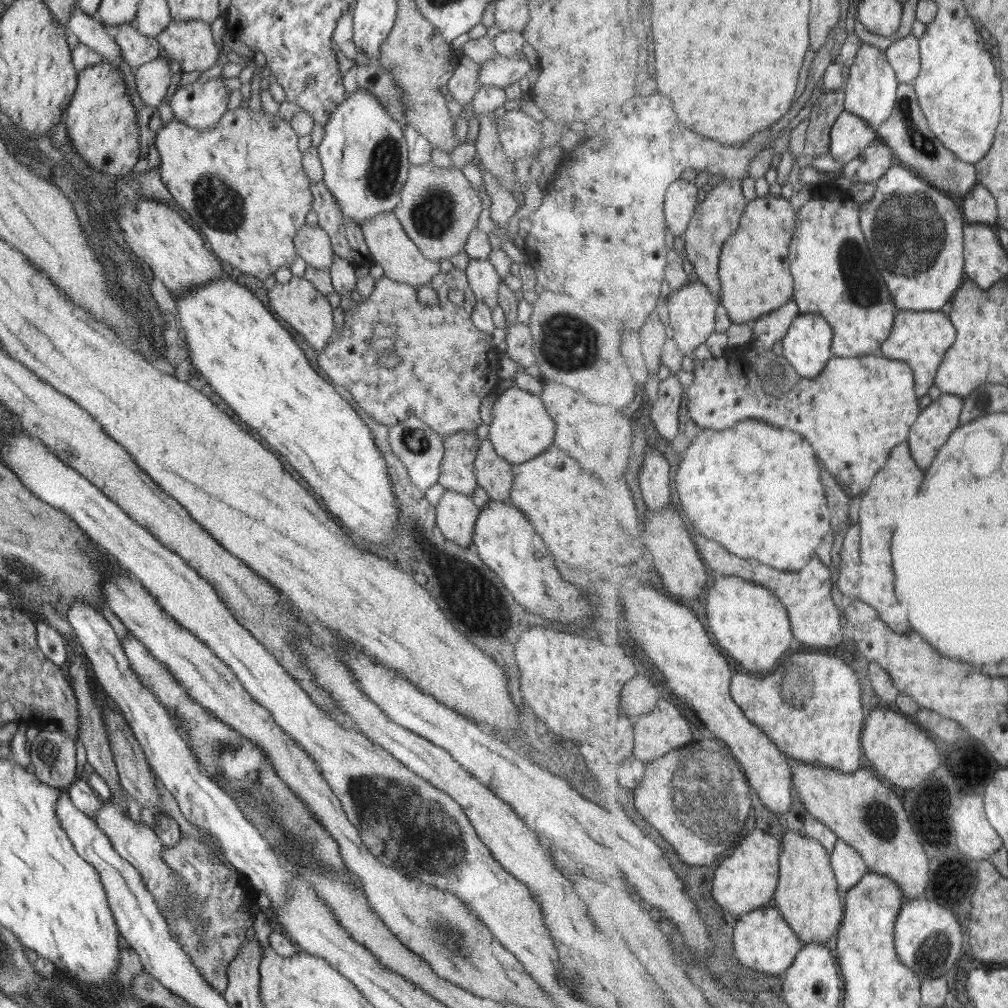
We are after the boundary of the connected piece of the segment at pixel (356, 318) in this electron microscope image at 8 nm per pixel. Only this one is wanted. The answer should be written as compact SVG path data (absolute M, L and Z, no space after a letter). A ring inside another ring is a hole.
M438 280L432 283L432 288L437 293L438 302L426 305L418 300L418 286L374 286L372 293L363 297L363 302L359 302L344 314L342 334L335 330L326 349L318 353L318 365L321 373L359 411L366 414L370 422L376 420L378 424L393 427L410 417L418 417L445 439L454 433L475 430L483 424L479 412L482 399L491 392L497 392L500 384L497 375L500 351L495 348L492 336L480 333L471 320L470 312L475 307L472 288L464 286L464 296L468 296L468 300L464 297L460 304L454 304L448 298L448 293L454 290L456 294L460 294L462 286L448 285ZM378 322L394 324L398 328L393 337L396 342L392 346L395 349L392 354L397 354L402 362L395 368L379 366L381 352L369 346L372 329Z

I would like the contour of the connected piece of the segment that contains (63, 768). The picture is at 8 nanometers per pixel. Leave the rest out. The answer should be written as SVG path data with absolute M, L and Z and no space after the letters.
M40 730L30 746L32 771L52 787L69 788L76 770L76 740L62 731Z

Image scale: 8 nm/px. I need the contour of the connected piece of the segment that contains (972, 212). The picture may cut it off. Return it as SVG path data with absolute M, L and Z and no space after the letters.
M984 183L979 185L965 197L964 211L972 224L985 223L996 225L1001 218L997 195Z

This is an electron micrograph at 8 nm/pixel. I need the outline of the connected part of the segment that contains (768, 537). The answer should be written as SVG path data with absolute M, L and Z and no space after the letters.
M751 418L738 423L738 425L728 430L712 430L710 428L702 430L700 436L693 441L685 443L683 449L684 459L681 462L682 466L677 471L676 482L678 484L676 484L676 488L680 490L682 504L684 504L686 512L688 512L688 516L696 522L697 530L702 530L712 540L722 542L726 548L730 548L738 556L744 556L744 558L756 556L762 562L772 564L772 566L782 568L782 570L804 570L810 564L810 560L814 556L818 556L820 542L832 530L832 508L828 504L830 500L826 496L826 486L822 482L822 472L820 472L822 468L820 468L820 462L818 462L816 448L814 448L814 445L805 434L790 428L778 427L764 419Z

